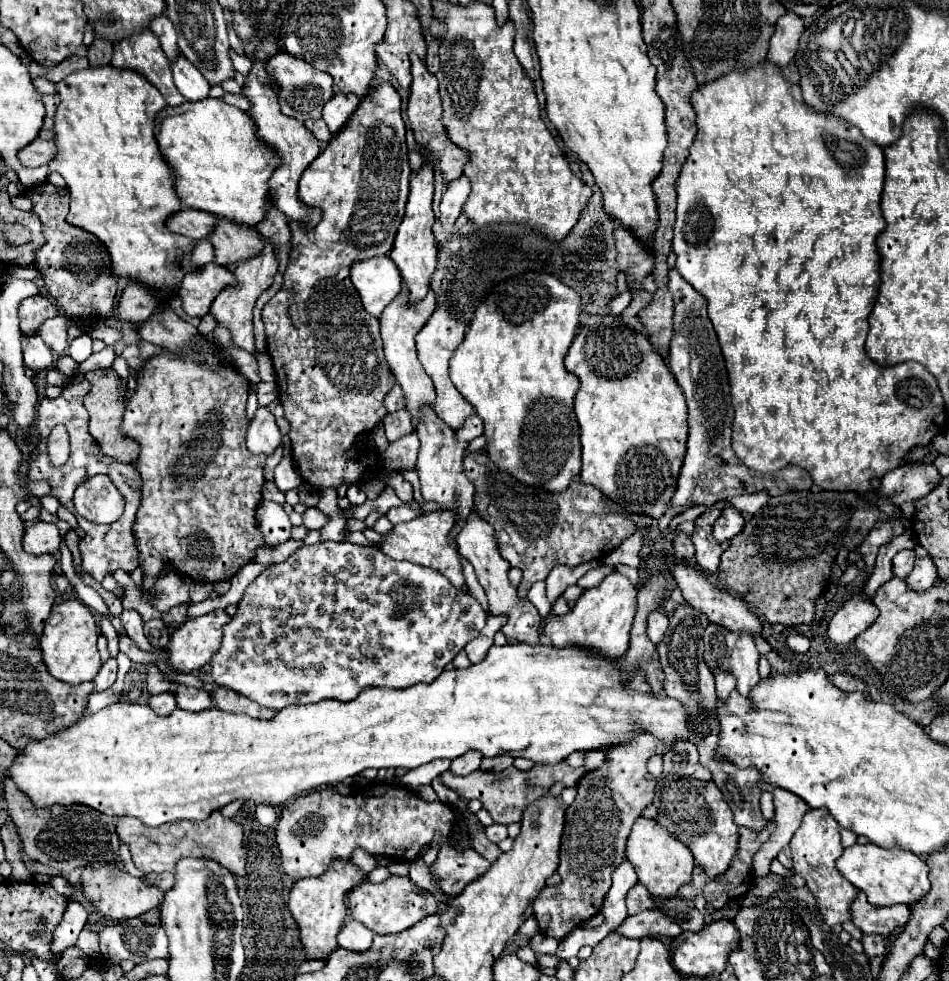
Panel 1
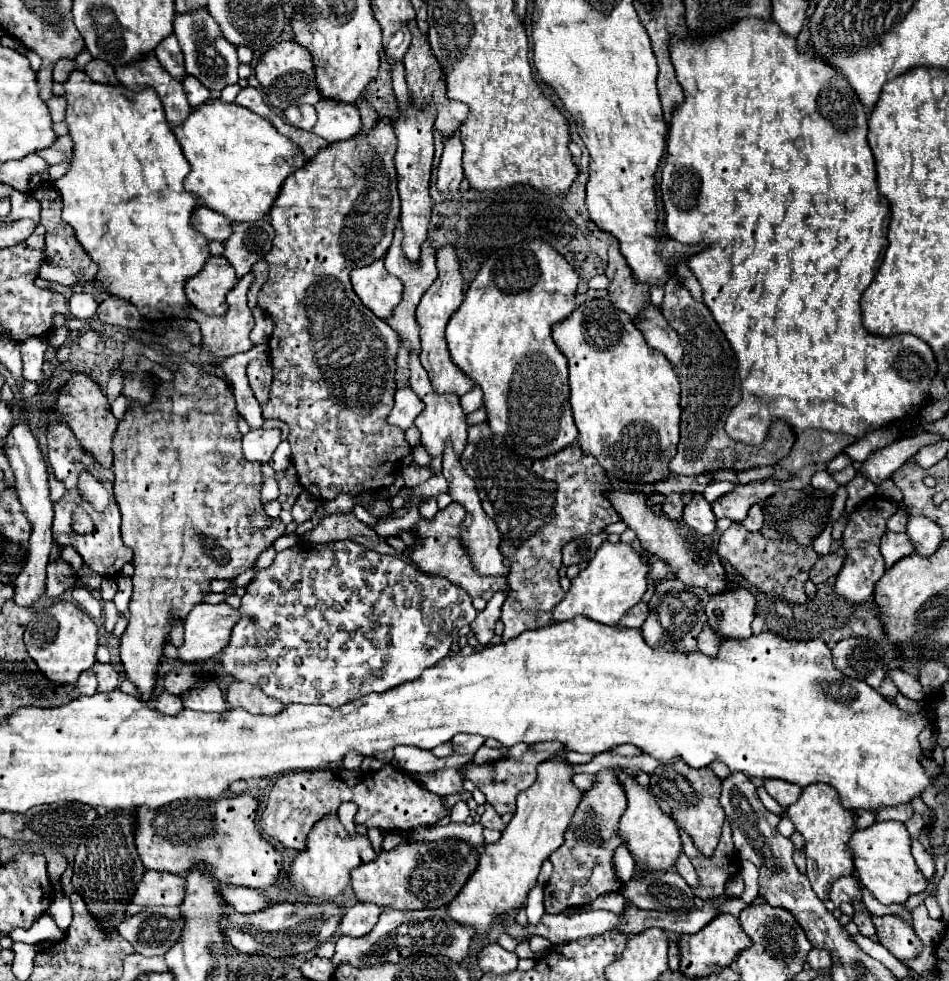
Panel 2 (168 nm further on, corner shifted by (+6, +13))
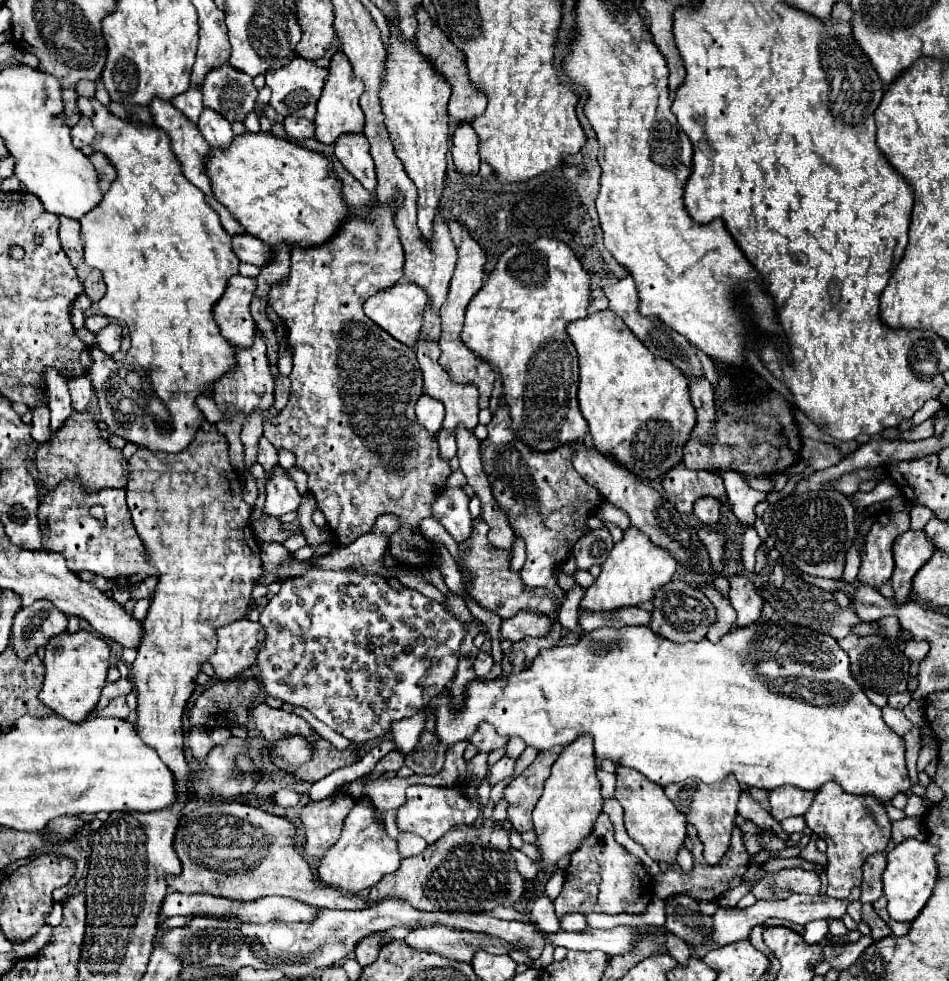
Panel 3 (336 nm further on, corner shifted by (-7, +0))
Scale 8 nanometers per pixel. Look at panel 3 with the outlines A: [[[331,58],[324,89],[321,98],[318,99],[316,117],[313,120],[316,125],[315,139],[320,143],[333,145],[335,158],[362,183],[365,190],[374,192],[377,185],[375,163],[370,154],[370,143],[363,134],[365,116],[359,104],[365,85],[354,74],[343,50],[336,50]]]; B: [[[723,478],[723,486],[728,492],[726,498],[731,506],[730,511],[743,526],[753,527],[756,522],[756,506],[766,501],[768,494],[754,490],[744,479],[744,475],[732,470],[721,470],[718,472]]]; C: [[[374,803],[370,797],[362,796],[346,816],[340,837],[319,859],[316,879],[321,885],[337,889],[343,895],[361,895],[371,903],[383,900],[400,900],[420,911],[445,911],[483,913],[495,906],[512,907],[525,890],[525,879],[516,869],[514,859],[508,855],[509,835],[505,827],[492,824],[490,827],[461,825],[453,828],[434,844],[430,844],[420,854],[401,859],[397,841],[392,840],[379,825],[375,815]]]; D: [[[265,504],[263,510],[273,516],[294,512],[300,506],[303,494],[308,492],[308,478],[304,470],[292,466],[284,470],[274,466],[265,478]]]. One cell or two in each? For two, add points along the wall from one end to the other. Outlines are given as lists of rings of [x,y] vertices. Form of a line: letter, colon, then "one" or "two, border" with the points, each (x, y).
A: two, border (362, 132), (343, 133), (333, 145)
B: one
C: two, border (401, 859), (397, 868), (390, 873), (386, 873), (365, 893), (365, 896)
D: two, border (287, 470), (297, 491), (301, 495)

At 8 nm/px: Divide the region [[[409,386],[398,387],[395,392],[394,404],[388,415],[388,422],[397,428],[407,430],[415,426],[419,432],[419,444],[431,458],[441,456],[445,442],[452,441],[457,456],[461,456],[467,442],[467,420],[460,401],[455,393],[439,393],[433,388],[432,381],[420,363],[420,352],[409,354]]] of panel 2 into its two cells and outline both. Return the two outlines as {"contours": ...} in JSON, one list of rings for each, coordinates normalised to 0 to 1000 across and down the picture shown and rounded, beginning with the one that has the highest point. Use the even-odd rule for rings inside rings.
{"contours":[[[[443,359],[431,361],[431,393],[432,397],[447,409],[446,420],[437,426],[436,434],[442,440],[442,453],[445,454],[454,467],[465,465],[469,458],[469,451],[476,450],[482,465],[486,465],[492,451],[492,428],[485,409],[479,401],[463,401],[456,396],[455,388],[443,370]]],[[[432,393],[419,394],[409,430],[418,436],[429,438],[436,434],[437,426],[446,420],[447,415],[447,409],[444,409]]]]}

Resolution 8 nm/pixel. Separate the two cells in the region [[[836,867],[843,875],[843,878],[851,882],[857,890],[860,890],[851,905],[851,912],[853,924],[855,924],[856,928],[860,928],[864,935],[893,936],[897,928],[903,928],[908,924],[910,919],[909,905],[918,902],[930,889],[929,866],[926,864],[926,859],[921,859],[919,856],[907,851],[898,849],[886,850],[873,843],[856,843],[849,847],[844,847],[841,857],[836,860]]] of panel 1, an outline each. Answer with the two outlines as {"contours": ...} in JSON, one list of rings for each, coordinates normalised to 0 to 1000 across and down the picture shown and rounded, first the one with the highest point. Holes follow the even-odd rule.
{"contours":[[[[920,859],[899,860],[889,863],[886,874],[881,877],[882,887],[897,899],[903,907],[910,909],[921,924],[942,924],[942,922],[964,922],[980,906],[979,883],[976,876],[956,867],[934,866]]],[[[905,909],[897,923],[898,940],[910,953],[925,952],[930,955],[941,954],[945,946],[952,946],[959,937],[956,922],[942,924],[921,924],[914,917],[910,909]]]]}

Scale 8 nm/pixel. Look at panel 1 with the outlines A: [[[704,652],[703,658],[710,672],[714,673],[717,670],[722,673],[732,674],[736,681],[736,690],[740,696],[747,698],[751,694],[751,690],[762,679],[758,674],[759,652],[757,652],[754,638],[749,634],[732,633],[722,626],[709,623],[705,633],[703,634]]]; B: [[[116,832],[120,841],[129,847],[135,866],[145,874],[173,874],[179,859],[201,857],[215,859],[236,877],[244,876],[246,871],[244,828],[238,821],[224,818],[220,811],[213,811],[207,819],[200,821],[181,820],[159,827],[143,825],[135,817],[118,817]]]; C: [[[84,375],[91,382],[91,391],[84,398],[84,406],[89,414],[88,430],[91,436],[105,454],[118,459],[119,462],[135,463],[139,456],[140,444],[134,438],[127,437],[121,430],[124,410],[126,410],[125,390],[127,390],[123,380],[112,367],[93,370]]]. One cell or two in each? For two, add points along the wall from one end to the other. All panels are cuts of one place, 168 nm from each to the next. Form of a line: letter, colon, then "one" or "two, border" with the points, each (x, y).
A: one
B: one
C: one

